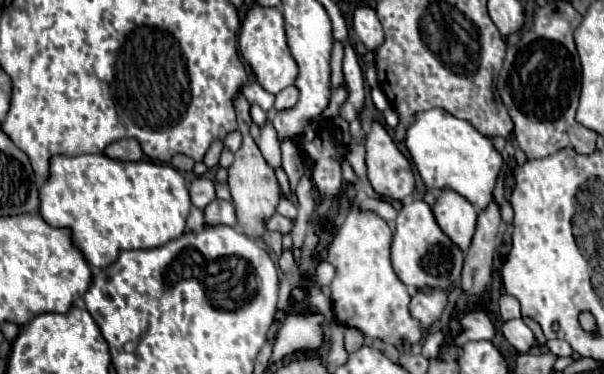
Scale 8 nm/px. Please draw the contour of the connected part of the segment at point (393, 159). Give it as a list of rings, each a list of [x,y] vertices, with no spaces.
[[[376,120],[372,122],[370,134],[366,134],[366,166],[368,166],[368,180],[380,196],[384,196],[388,200],[404,200],[406,196],[412,194],[412,190],[414,190],[412,166],[404,158],[404,154],[398,150],[398,146],[394,144],[394,140],[386,132],[386,128]]]

